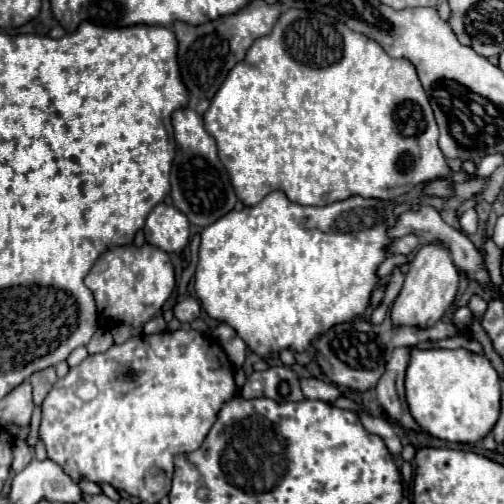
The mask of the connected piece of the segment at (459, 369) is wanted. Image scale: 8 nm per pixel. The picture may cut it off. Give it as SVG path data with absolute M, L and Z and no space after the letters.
M410 349L406 401L416 423L430 435L454 443L484 439L500 415L500 377L484 355L468 349Z

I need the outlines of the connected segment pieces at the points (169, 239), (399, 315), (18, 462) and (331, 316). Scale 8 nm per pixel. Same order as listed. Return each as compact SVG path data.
M158 203L146 219L144 235L148 243L158 245L160 249L172 253L182 251L190 237L188 217L174 205Z
M440 241L422 245L418 249L416 257L410 261L410 269L406 273L402 291L394 301L394 307L392 307L394 325L396 327L400 327L400 325L432 327L436 321L440 321L444 317L446 309L454 303L458 283L460 283L460 275L458 275L458 269L452 261L448 247Z
M17 440L12 451L13 461L11 468L14 472L22 471L34 458L34 450L25 441Z
M272 191L268 193L258 205L254 207L244 207L242 211L230 211L224 217L220 217L216 223L208 225L202 233L200 233L200 251L198 251L198 265L196 265L196 277L194 277L194 289L196 295L202 303L202 309L206 309L206 313L216 319L216 321L224 321L228 323L238 337L260 357L276 357L276 353L280 349L292 349L292 351L306 351L310 347L310 343L322 335L324 331L328 331L330 327L350 321L356 315L362 315L364 309L370 303L370 293L374 291L374 287L378 285L380 277L378 277L378 267L382 265L382 261L388 257L386 247L392 243L392 239L386 235L386 231L396 225L396 215L394 215L394 201L388 201L388 217L386 217L386 201L382 199L366 199L360 195L352 195L344 201L334 201L330 205L324 207L304 207L298 203L292 203L282 191Z

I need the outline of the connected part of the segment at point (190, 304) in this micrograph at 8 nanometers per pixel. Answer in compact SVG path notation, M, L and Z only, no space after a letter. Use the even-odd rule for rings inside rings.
M186 297L184 301L180 301L180 303L174 307L174 317L176 317L178 321L190 323L190 321L194 321L198 315L200 315L200 303L198 303L198 299L194 299L194 297Z

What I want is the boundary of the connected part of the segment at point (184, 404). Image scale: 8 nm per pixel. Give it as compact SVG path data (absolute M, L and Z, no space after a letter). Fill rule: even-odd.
M176 329L176 331L164 331L164 333L154 333L154 335L138 335L138 337L132 337L128 341L124 341L122 345L112 345L106 353L98 353L98 355L90 355L86 357L80 365L72 367L68 371L66 377L58 379L54 383L54 387L50 389L50 393L46 395L44 403L42 403L42 425L40 425L40 439L44 441L46 445L46 451L48 451L48 457L52 461L56 461L74 481L80 479L80 475L84 475L86 479L98 483L98 481L104 481L104 483L110 483L114 489L122 489L126 491L128 495L132 497L138 497L142 501L148 501L148 503L158 503L162 497L168 495L170 491L170 483L172 483L172 471L174 471L174 465L172 465L172 457L176 453L192 453L196 451L204 437L208 435L210 427L214 425L216 421L216 413L222 409L222 405L226 401L230 401L234 397L234 365L232 361L228 359L226 351L210 337L190 329L190 331L184 331L184 329Z

